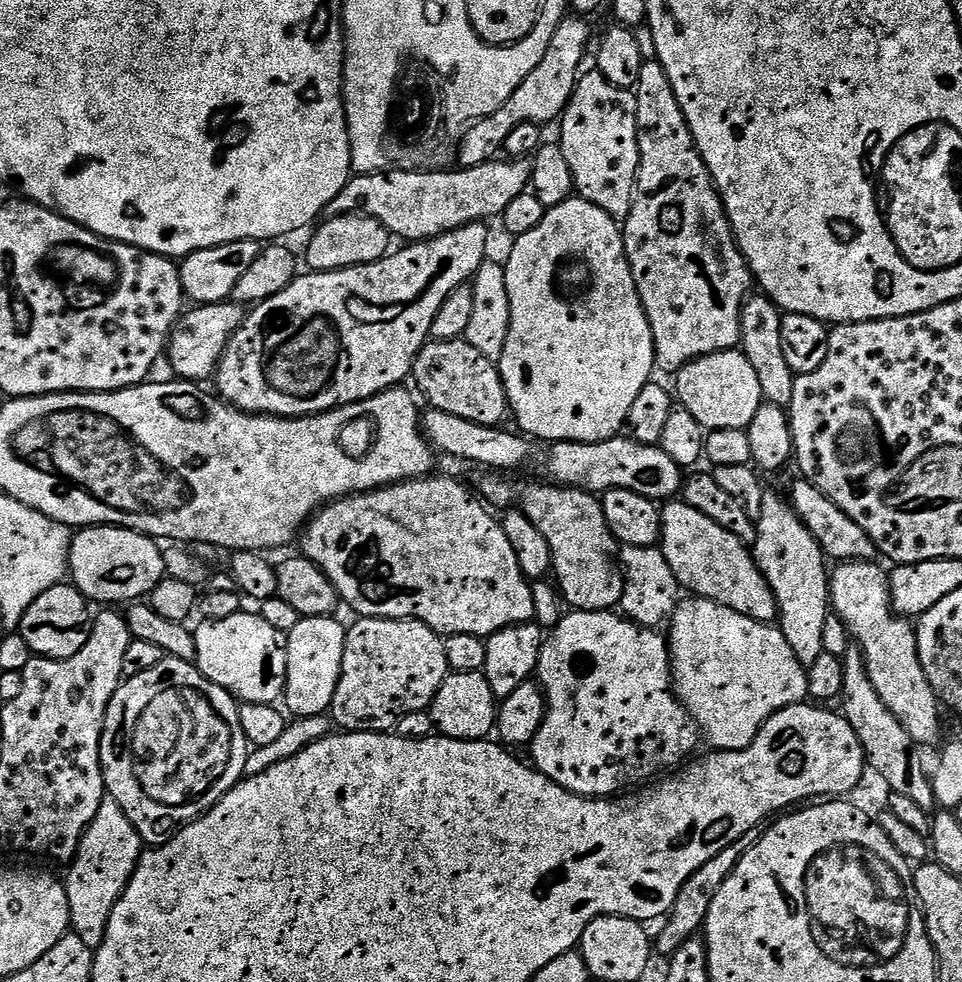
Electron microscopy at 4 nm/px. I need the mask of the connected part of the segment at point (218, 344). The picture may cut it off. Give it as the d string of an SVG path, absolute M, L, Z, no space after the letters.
M235 302L202 304L191 310L181 315L176 327L172 330L172 338L168 341L166 349L166 364L168 360L173 377L189 382L211 381L216 375L216 368L224 356L226 346L235 332L240 329L246 312Z

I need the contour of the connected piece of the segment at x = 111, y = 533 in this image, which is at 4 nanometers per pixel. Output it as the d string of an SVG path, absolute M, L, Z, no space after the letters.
M89 526L79 529L72 537L68 567L71 583L92 602L139 601L152 593L166 576L164 553L153 537L115 526Z

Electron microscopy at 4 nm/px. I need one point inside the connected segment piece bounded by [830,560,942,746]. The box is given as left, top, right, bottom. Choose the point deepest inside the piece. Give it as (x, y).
(859, 592)

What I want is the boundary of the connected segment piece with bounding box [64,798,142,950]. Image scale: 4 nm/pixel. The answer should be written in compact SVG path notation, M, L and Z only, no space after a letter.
M110 798L104 799L98 806L98 814L94 814L90 826L84 831L64 880L66 898L70 902L71 931L82 938L86 946L94 950L100 947L106 926L110 922L110 914L134 874L141 851L140 833L130 818L126 818L118 802Z

